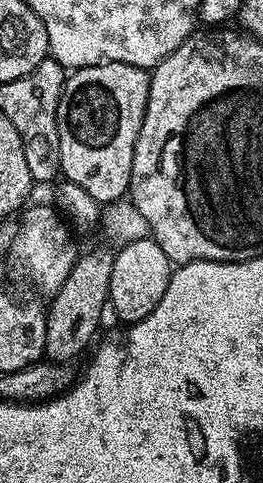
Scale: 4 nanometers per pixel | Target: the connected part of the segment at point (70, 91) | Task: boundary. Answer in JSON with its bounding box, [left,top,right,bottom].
[58,62,150,204]

